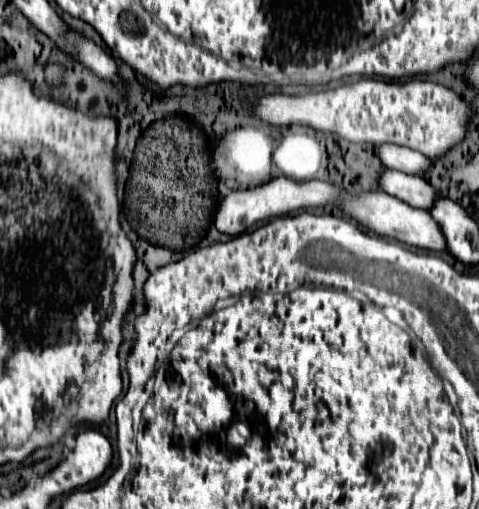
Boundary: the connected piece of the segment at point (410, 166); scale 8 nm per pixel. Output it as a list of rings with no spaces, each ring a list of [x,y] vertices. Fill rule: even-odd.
[[[394,143],[378,145],[376,153],[378,153],[384,167],[396,169],[396,171],[402,171],[402,173],[416,175],[416,173],[424,171],[430,165],[430,161],[422,153],[418,153],[418,151],[410,149],[410,147],[394,145]]]

